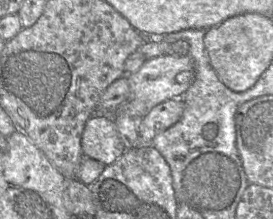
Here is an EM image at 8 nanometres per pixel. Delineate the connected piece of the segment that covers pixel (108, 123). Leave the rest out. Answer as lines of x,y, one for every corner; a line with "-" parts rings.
95,114
88,119
82,133
83,155
110,165
125,152
112,114

